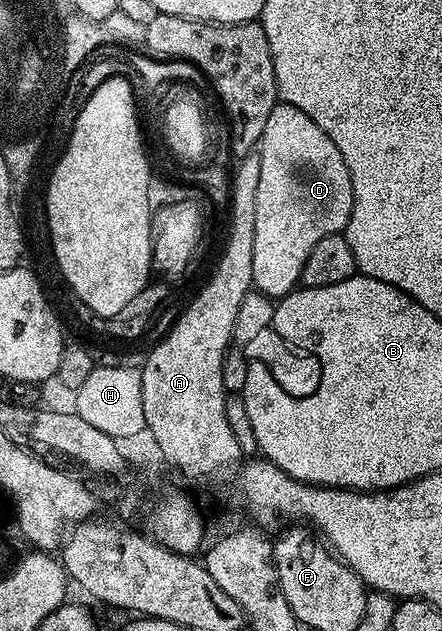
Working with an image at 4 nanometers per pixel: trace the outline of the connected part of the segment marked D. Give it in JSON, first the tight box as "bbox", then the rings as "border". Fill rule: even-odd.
{"bbox":[253,101,353,301],"border":[[[279,101],[265,121],[265,133],[259,139],[257,154],[261,161],[261,177],[257,180],[257,209],[253,217],[253,277],[254,290],[278,301],[300,286],[305,261],[313,253],[313,245],[321,237],[338,235],[351,216],[353,185],[341,149],[301,109]]]}

